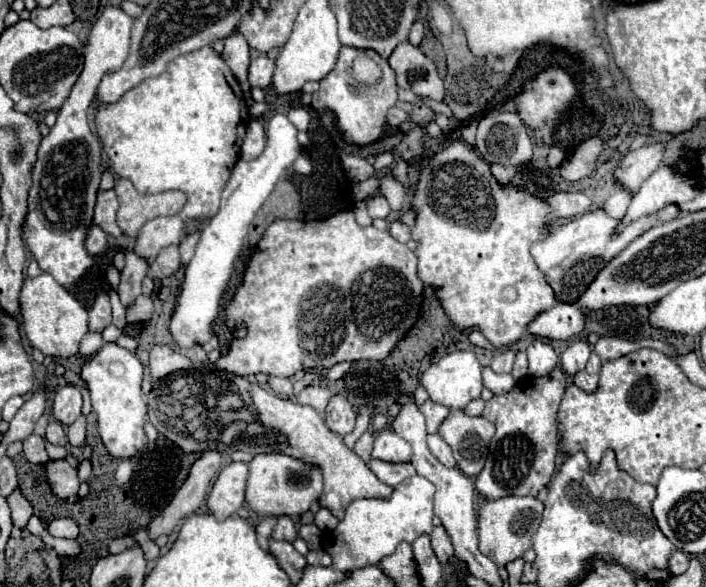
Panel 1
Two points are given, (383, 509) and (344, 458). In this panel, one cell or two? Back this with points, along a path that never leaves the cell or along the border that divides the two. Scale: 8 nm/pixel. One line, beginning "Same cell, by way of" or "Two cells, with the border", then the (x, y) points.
Two cells, with the border (340, 519), (344, 516), (346, 505), (349, 505), (353, 500), (358, 500), (359, 498), (386, 499), (390, 497), (390, 493), (393, 493), (394, 489)

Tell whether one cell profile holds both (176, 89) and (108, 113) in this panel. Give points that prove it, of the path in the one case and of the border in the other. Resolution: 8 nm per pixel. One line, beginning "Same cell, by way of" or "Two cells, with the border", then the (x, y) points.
Same cell, by way of (177, 90), (170, 97)

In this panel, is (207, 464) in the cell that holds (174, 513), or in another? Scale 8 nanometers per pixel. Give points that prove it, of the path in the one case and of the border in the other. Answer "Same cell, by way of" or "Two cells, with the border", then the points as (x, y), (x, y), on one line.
Same cell, by way of (190, 487)

